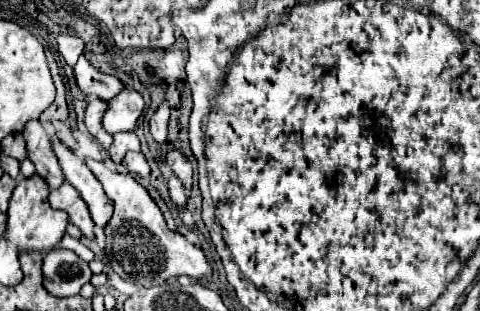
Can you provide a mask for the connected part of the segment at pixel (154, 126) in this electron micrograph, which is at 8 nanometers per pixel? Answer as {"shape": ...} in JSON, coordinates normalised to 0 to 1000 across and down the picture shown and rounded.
{"shape":[[[338,328],[329,341],[329,354],[325,354],[325,367],[313,386],[313,431],[321,437],[321,450],[329,463],[342,463],[346,457],[346,437],[350,437],[350,379],[354,379],[350,328]]]}

